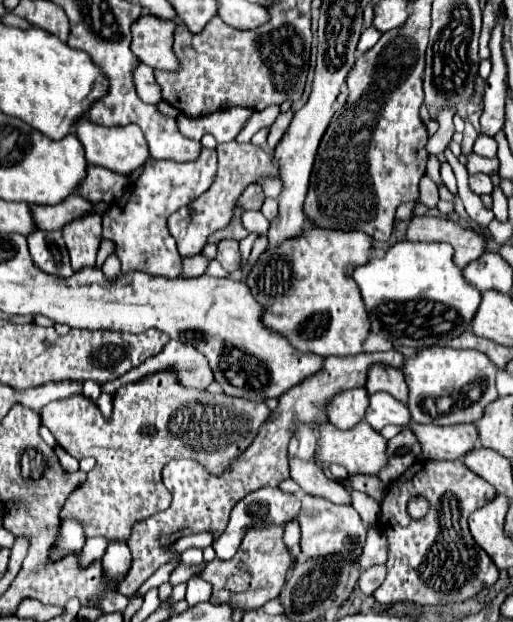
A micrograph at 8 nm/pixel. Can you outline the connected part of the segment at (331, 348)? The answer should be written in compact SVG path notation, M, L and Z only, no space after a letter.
M307 222L301 236L287 240L281 248L273 248L261 254L253 266L247 286L253 296L267 306L263 322L289 338L289 342L301 352L315 352L319 356L351 356L363 352L363 342L369 336L371 320L361 300L359 286L351 282L351 274L357 266L363 266L371 258L371 238L363 232L321 230Z

